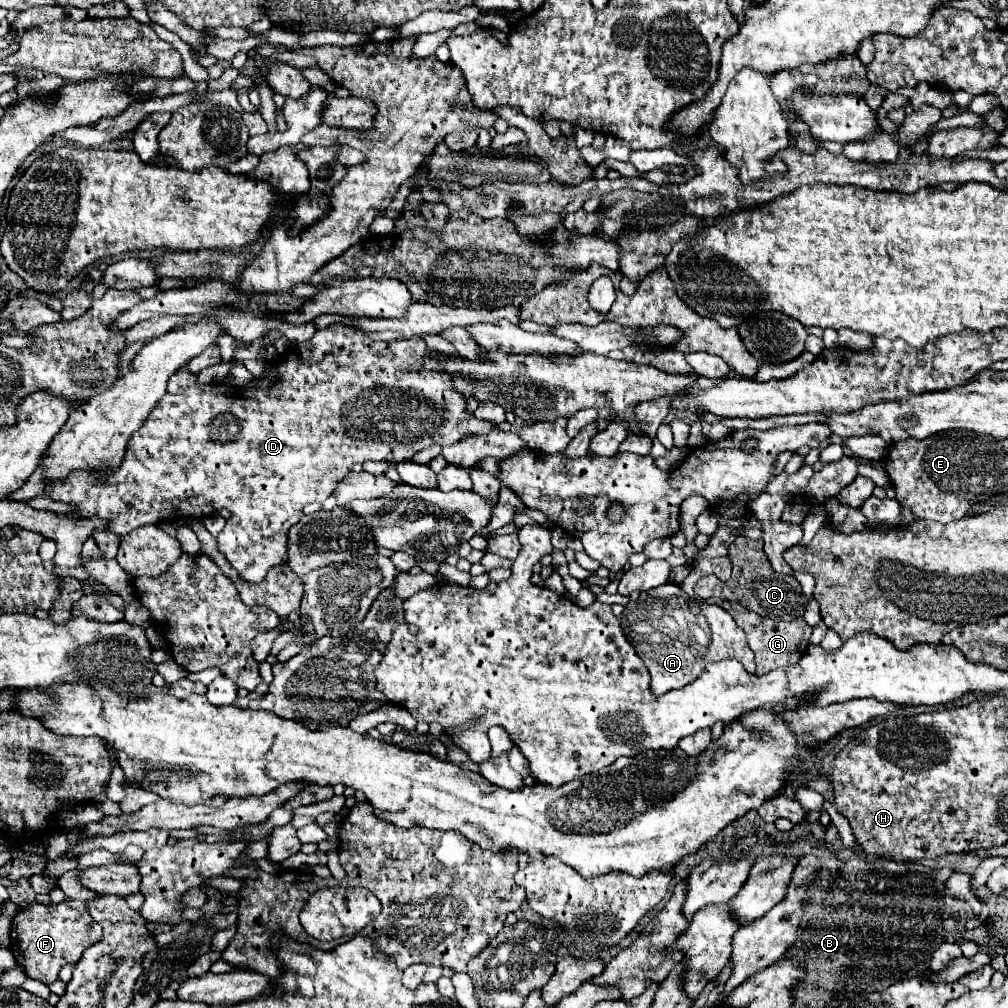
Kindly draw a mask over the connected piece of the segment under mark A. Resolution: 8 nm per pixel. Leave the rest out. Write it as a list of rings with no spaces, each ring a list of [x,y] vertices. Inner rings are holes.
[[[673,582],[639,594],[639,600],[631,600],[621,614],[621,626],[651,674],[651,692],[655,696],[693,682],[709,662],[725,658],[739,660],[749,674],[755,674],[753,650],[731,614],[717,604],[703,604],[689,598]]]

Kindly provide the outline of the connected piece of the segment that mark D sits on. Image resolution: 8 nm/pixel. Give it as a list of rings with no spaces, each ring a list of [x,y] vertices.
[[[331,324],[325,330],[317,330],[315,336],[309,342],[303,342],[295,346],[295,350],[285,354],[285,360],[277,360],[277,366],[269,366],[265,378],[259,382],[257,390],[247,390],[247,388],[237,388],[231,384],[201,384],[197,382],[195,376],[189,376],[185,372],[185,364],[181,370],[177,370],[169,378],[167,394],[161,398],[157,408],[151,410],[147,416],[145,424],[133,434],[127,446],[127,456],[119,470],[113,470],[105,474],[101,480],[95,480],[93,474],[89,472],[73,472],[69,480],[61,480],[61,484],[53,484],[47,496],[63,502],[73,502],[79,508],[79,516],[99,516],[109,520],[109,530],[115,532],[117,536],[129,534],[133,528],[141,528],[141,524],[157,524],[161,520],[169,520],[175,516],[207,516],[215,510],[227,508],[231,512],[231,518],[227,520],[227,526],[219,532],[217,542],[219,542],[219,552],[225,556],[225,560],[231,564],[231,568],[237,572],[237,576],[249,584],[259,584],[265,580],[267,572],[275,566],[287,564],[287,538],[289,538],[289,528],[295,526],[301,520],[301,510],[307,502],[319,502],[327,500],[337,484],[351,472],[353,464],[363,464],[367,460],[373,462],[401,462],[401,460],[411,460],[417,452],[439,444],[439,446],[451,446],[457,444],[457,440],[463,440],[465,436],[483,436],[485,432],[493,430],[493,422],[475,418],[473,412],[467,410],[467,398],[453,388],[451,374],[441,368],[439,364],[439,352],[427,348],[427,344],[421,338],[411,338],[411,340],[395,340],[395,342],[375,342],[369,340],[359,328],[349,328],[349,324]]]

